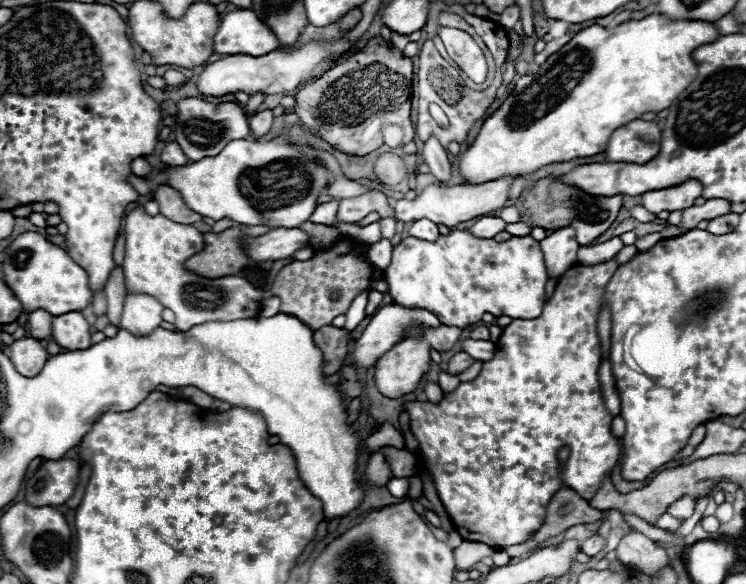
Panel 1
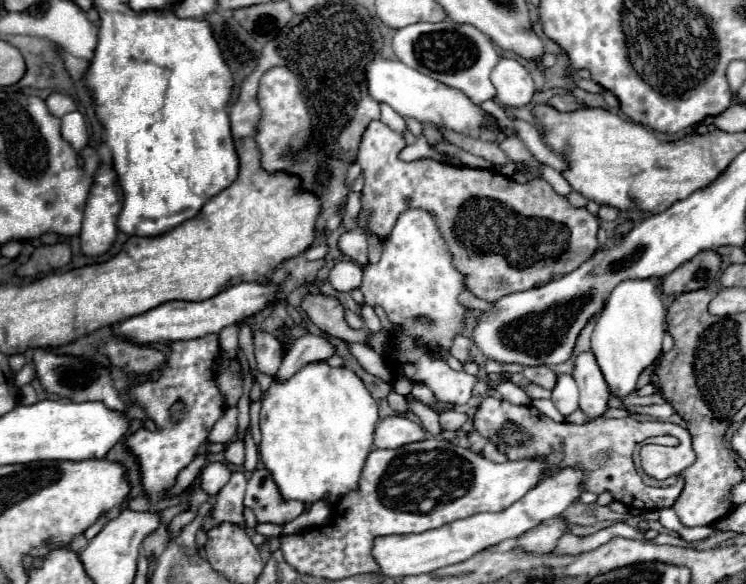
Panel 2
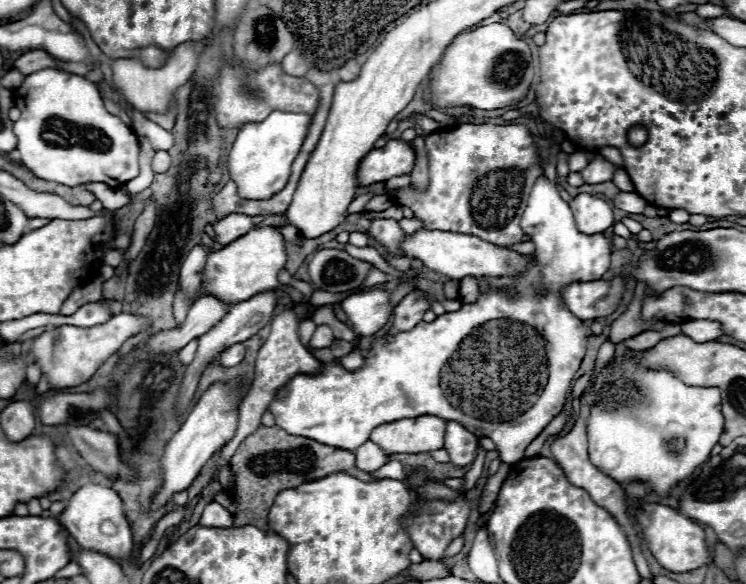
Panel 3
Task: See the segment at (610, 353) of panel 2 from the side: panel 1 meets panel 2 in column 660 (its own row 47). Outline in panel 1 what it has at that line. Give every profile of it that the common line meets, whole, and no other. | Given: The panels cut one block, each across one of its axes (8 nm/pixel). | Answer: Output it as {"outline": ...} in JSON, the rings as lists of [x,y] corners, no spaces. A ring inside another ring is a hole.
{"outline":[[[340,40],[336,42],[308,42],[298,50],[288,50],[288,48],[280,48],[274,50],[266,56],[226,56],[214,64],[206,64],[202,74],[198,76],[198,90],[206,96],[222,96],[228,92],[246,92],[246,94],[254,94],[254,92],[262,92],[262,94],[290,94],[298,82],[302,78],[306,78],[306,74],[320,64],[322,58],[330,56],[332,52],[342,52],[348,46]]]}

